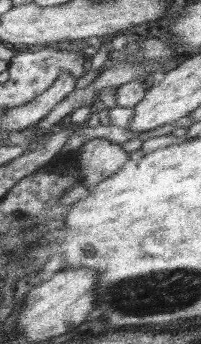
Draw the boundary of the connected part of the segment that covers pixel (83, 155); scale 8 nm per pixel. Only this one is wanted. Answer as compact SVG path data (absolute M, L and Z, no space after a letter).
M103 138L86 142L77 152L76 160L84 177L83 184L89 188L97 186L99 180L111 176L129 160L119 145Z

